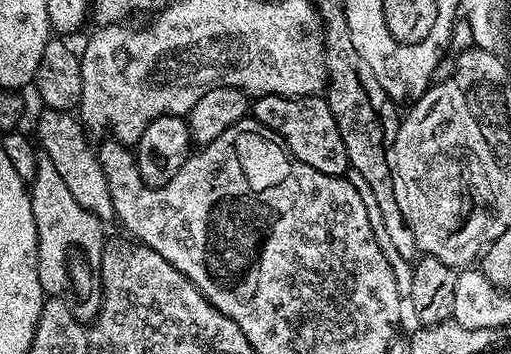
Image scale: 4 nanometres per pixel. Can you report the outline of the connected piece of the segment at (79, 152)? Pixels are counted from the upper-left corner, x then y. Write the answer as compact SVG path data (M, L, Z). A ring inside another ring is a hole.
M43 109L41 113L38 118L38 138L36 137L41 153L52 160L56 172L60 172L64 185L68 187L68 192L72 192L72 197L76 204L80 204L80 208L92 212L98 219L113 219L112 196L108 196L104 172L98 163L95 147L86 143L88 134L81 121L73 113L64 110Z

